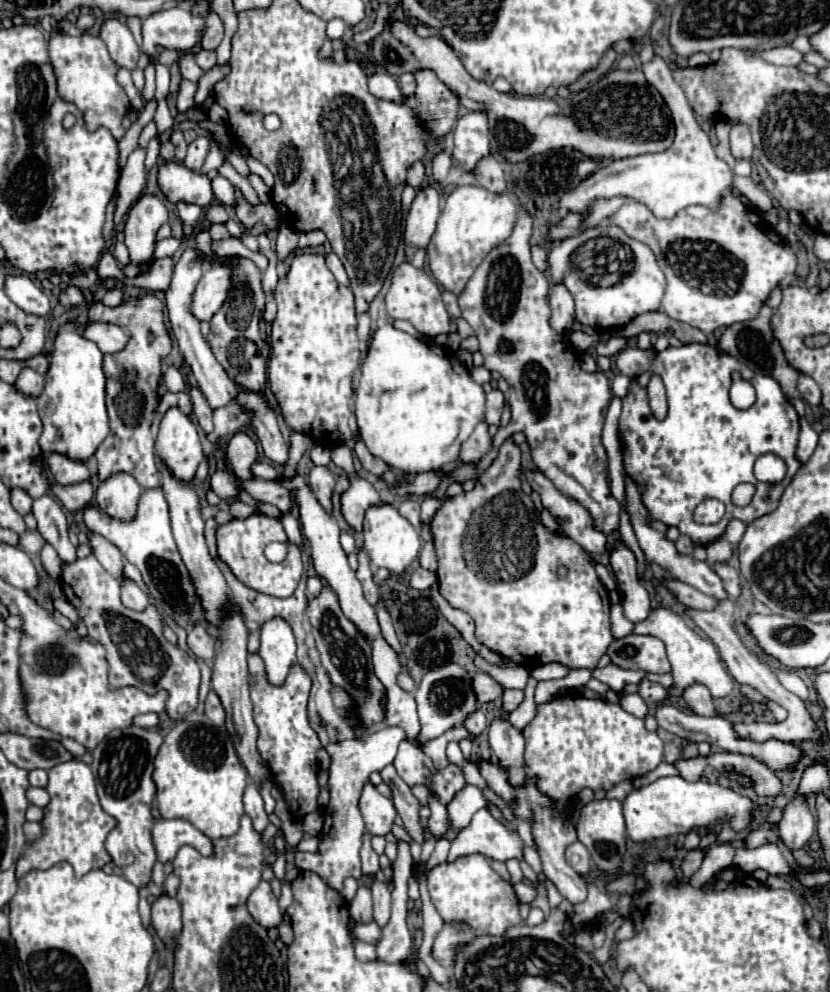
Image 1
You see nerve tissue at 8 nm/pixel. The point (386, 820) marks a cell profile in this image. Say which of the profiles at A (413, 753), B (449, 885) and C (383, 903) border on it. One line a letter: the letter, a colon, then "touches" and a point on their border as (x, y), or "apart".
A: apart
B: apart
C: apart

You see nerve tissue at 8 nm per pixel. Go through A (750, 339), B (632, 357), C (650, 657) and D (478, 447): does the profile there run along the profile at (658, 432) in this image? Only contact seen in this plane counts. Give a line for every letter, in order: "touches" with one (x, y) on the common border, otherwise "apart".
A: touches (755, 371)
B: touches (647, 367)
C: apart
D: apart

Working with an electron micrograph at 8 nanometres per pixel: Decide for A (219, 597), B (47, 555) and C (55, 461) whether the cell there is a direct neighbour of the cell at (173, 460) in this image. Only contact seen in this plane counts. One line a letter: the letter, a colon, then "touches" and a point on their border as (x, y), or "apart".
A: touches (171, 471)
B: apart
C: apart

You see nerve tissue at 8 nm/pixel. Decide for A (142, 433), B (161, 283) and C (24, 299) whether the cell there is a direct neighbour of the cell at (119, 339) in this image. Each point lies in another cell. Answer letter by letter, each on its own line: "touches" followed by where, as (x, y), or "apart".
A: touches (121, 328)
B: apart
C: apart

